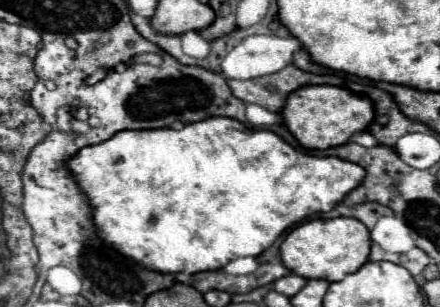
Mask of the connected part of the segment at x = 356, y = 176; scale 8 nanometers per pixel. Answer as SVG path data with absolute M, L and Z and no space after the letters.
M204 119L202 123L188 123L180 131L176 129L166 129L166 131L120 131L112 139L84 147L76 157L68 161L70 171L78 179L78 185L82 191L88 195L90 205L94 207L94 225L98 227L98 233L106 243L110 243L116 251L122 255L134 259L136 263L142 263L150 271L160 271L160 273L198 273L198 271L218 271L224 269L224 265L236 257L258 257L264 249L268 249L286 229L296 225L298 221L304 221L306 217L322 211L334 209L358 183L362 183L366 171L358 167L356 163L338 159L338 157L318 157L318 155L308 155L292 145L288 145L282 137L268 129L256 129L256 127L246 127L236 119Z

